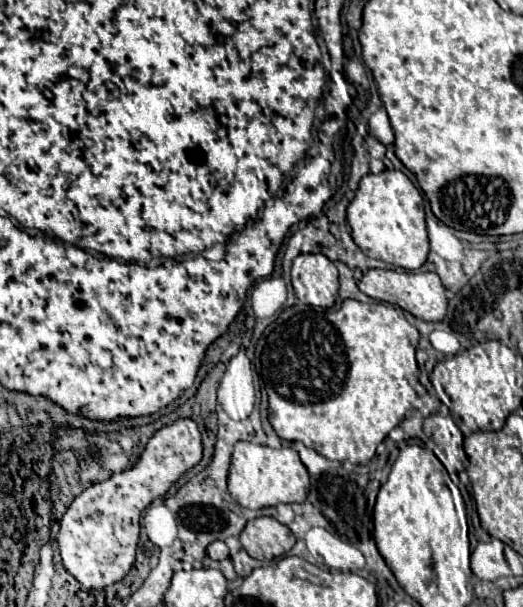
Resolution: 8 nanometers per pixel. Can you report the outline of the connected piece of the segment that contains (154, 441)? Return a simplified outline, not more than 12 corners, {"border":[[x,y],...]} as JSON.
{"border":[[193,420],[83,490],[57,536],[87,588],[135,562],[141,512],[201,460]]}

